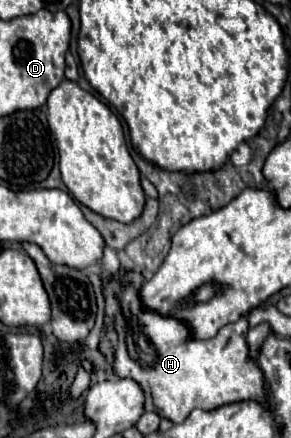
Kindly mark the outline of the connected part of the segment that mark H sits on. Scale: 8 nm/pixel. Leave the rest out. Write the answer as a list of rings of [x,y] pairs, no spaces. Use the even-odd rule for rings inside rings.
[[[128,270],[120,278],[112,274],[102,282],[102,292],[106,300],[106,322],[114,324],[118,334],[114,370],[120,378],[132,378],[142,386],[146,392],[146,410],[158,412],[160,418],[182,422],[194,408],[214,410],[240,400],[268,404],[262,370],[248,356],[246,316],[220,328],[214,338],[198,340],[184,320],[162,316],[142,304],[140,288],[144,280],[144,274],[136,270]],[[120,280],[128,284],[122,286]]]

